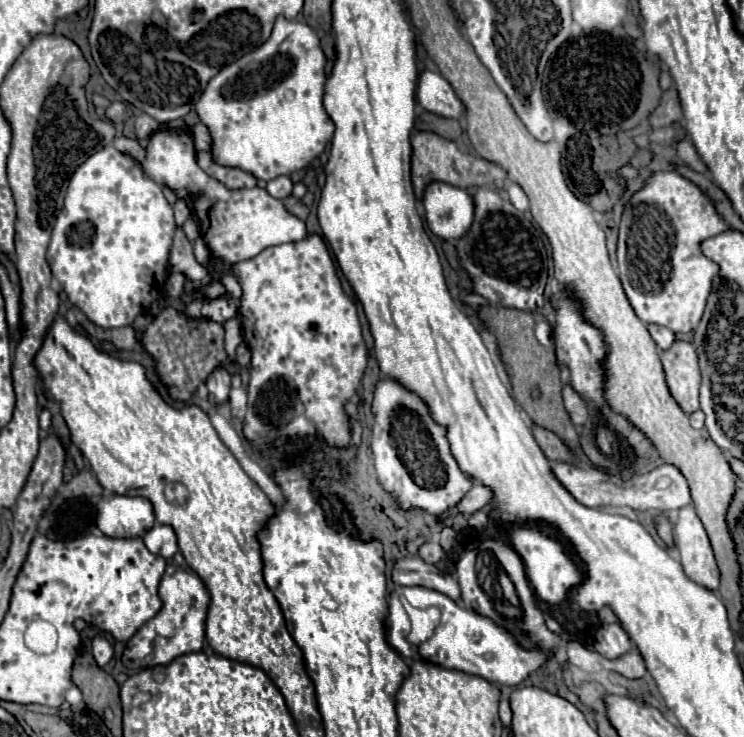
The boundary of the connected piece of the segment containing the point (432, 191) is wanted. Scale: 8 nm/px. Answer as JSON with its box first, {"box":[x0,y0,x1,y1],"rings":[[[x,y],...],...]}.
{"box":[422,182,474,240],"rings":[[[430,182],[422,204],[428,228],[444,240],[458,240],[472,224],[474,202],[466,190],[446,182]]]}

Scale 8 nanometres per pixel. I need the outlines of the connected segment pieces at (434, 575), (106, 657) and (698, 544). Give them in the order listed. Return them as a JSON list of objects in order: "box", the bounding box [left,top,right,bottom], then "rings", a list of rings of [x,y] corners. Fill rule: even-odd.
[{"box":[392,556,462,604],"rings":[[[408,556],[408,558],[398,560],[394,564],[392,580],[394,580],[394,584],[402,584],[402,586],[432,588],[436,592],[442,592],[442,594],[450,596],[456,604],[462,604],[458,582],[450,574],[446,574],[446,572],[442,574],[436,566],[426,564],[418,556]]]},{"box":[92,636,114,666],"rings":[[[96,636],[94,638],[94,644],[92,644],[92,654],[94,654],[94,660],[98,662],[98,666],[106,666],[114,654],[110,642],[106,638],[100,638]]]},{"box":[674,504,720,590],"rings":[[[688,504],[678,512],[678,518],[674,522],[674,536],[676,536],[676,548],[680,552],[684,572],[694,582],[710,590],[716,590],[720,584],[720,572],[706,530],[698,520],[698,514],[694,512],[692,504]]]}]

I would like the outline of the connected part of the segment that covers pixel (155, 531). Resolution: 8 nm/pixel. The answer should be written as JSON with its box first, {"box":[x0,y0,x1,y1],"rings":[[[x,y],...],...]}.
{"box":[144,524,178,558],"rings":[[[158,524],[150,532],[146,532],[144,542],[146,542],[146,548],[150,552],[160,554],[164,558],[172,558],[178,552],[178,542],[176,542],[174,528],[170,528],[168,524]]]}

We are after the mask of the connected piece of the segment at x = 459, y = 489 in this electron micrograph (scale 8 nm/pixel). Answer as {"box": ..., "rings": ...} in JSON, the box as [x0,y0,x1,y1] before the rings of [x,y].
{"box":[372,380,474,514],"rings":[[[382,380],[374,392],[372,412],[376,414],[372,428],[374,466],[386,490],[394,490],[396,486],[400,488],[398,504],[404,510],[422,508],[430,514],[440,514],[458,504],[464,492],[472,488],[474,480],[458,468],[450,454],[446,428],[432,420],[428,406],[398,382]]]}

